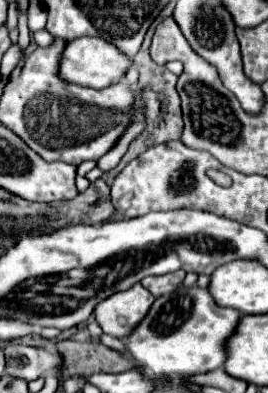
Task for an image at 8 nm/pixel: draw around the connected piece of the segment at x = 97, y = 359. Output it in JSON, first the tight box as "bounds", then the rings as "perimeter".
{"bounds":[56,339,136,377],"perimeter":[[[68,339],[68,341],[60,341],[56,349],[64,357],[62,369],[66,377],[72,377],[76,373],[90,377],[92,373],[100,373],[100,371],[122,373],[136,367],[136,361],[130,355],[124,355],[96,341],[78,343],[78,341]]]}

